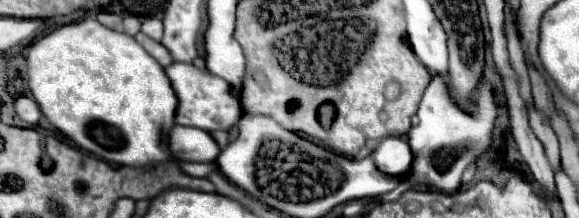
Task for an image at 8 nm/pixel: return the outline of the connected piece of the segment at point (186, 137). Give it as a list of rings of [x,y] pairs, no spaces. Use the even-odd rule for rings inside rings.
[[[182,125],[172,127],[168,137],[168,147],[172,157],[178,161],[212,163],[220,153],[220,147],[210,137],[210,133],[196,127],[182,127]]]

